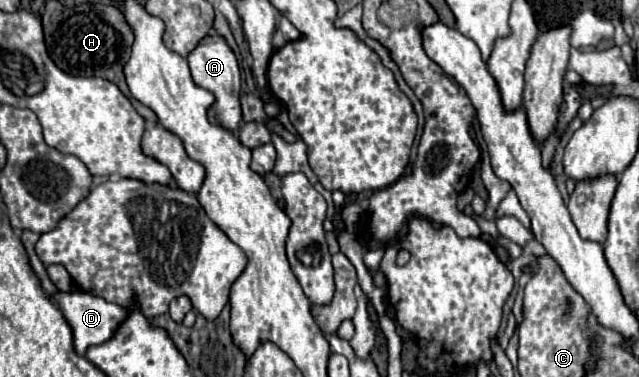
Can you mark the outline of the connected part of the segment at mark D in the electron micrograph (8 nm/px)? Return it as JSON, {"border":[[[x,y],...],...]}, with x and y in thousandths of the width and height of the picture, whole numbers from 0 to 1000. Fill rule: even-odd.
{"border":[[[89,775],[86,785],[80,785],[80,796],[95,817],[99,838],[105,844],[111,875],[114,875],[114,912],[117,912],[117,934],[124,944],[133,944],[133,928],[146,912],[161,912],[164,902],[171,902],[177,891],[177,881],[183,875],[183,865],[196,849],[199,838],[199,822],[177,806],[177,801],[167,801],[155,785],[146,785],[146,780],[136,780],[136,775]]]}

